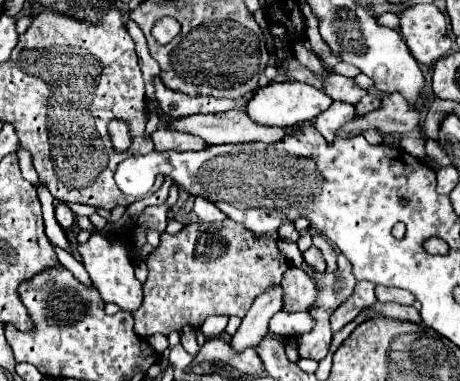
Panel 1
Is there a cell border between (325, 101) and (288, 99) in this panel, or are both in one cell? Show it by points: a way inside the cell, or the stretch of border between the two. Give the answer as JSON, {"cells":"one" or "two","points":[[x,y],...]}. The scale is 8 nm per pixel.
{"cells":"one","points":[[306,100]]}

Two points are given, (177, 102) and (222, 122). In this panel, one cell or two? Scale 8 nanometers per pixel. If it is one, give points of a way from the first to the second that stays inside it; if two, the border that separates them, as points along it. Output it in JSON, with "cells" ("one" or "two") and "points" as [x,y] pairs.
{"cells":"two","points":[[171,118],[180,119],[183,117],[188,117],[196,114],[224,113],[227,111],[232,111],[238,104]]}

